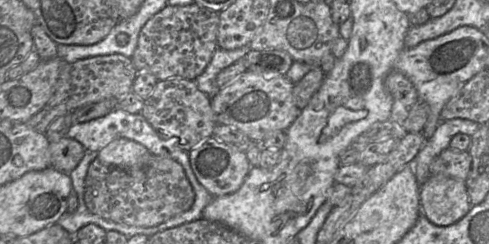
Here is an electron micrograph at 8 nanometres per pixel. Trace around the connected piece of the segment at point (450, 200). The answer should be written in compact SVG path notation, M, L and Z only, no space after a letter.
M441 174L430 175L420 188L421 212L437 226L449 226L471 209L464 180Z

